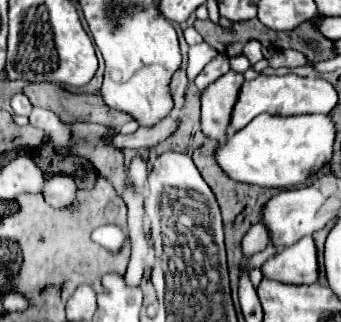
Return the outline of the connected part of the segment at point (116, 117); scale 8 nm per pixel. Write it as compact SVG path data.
M26 84L24 90L22 90L32 106L40 106L40 108L48 108L52 110L62 122L66 124L74 124L74 122L94 122L94 124L102 124L102 126L110 126L110 128L120 128L122 124L130 122L132 118L128 118L128 114L120 114L116 110L110 110L104 102L102 102L102 96L96 94L96 96L86 96L86 94L72 94L68 90L64 90L62 86L56 86L56 84Z

